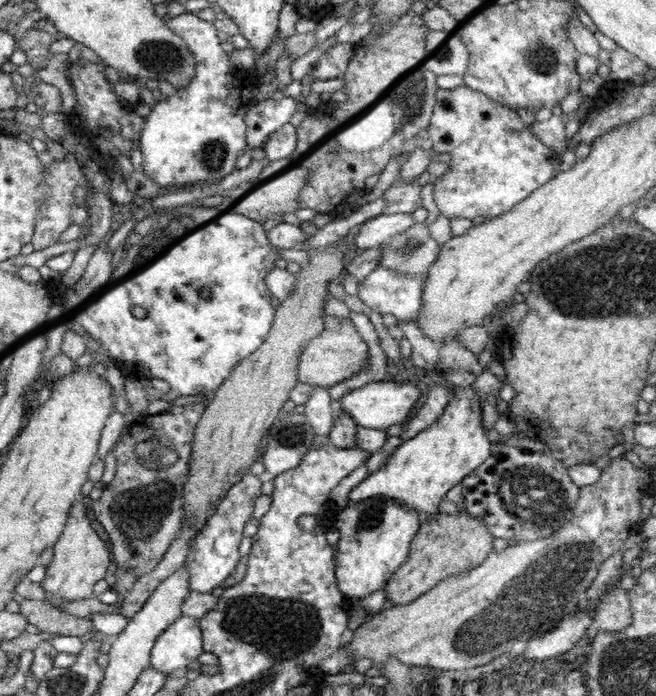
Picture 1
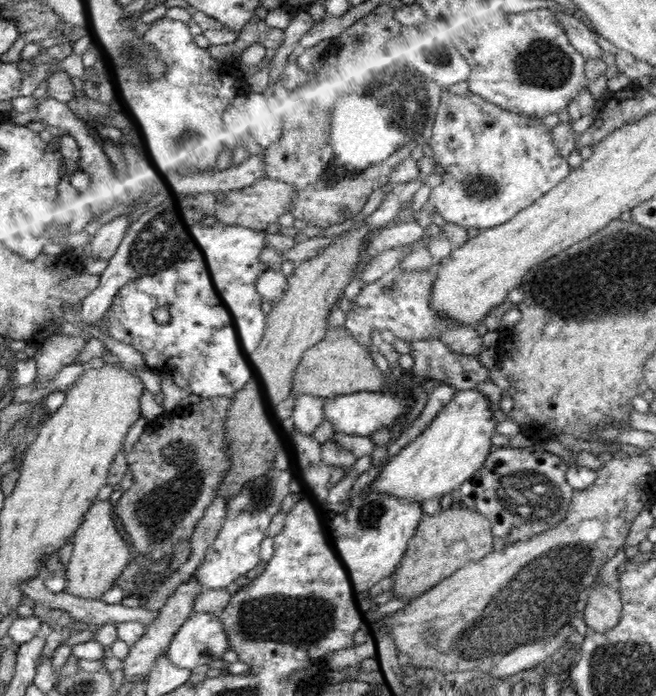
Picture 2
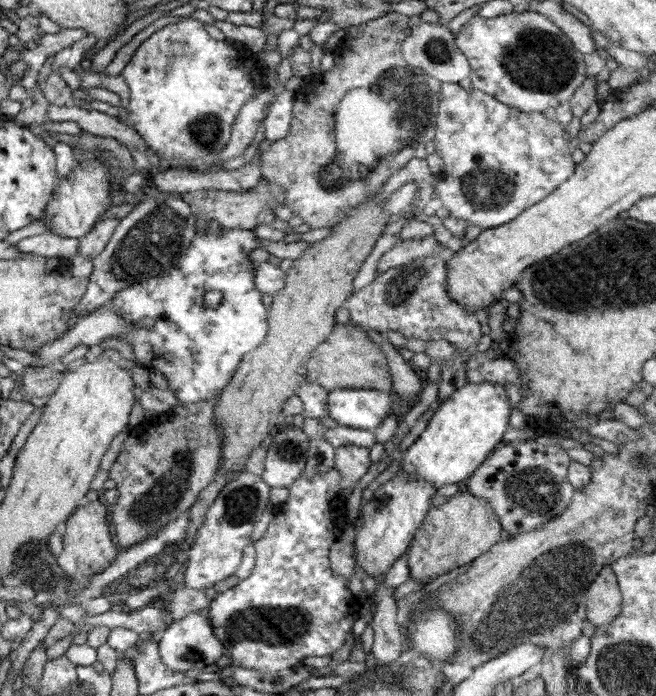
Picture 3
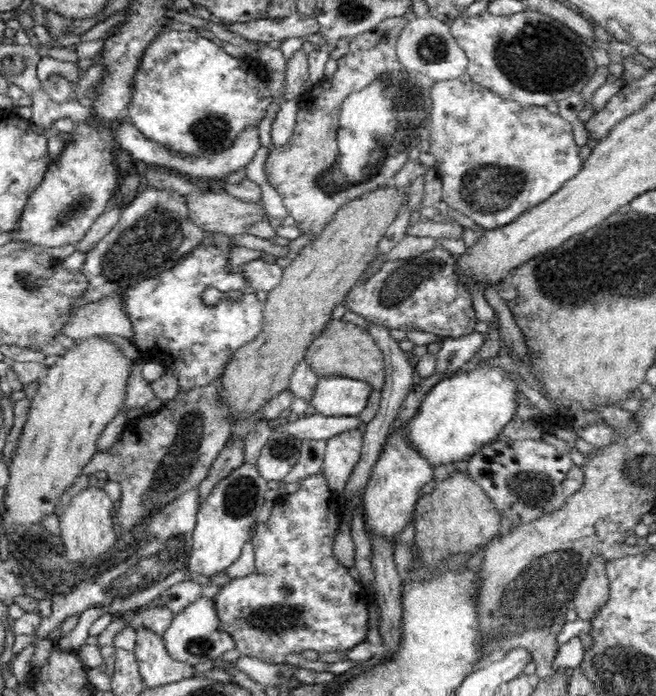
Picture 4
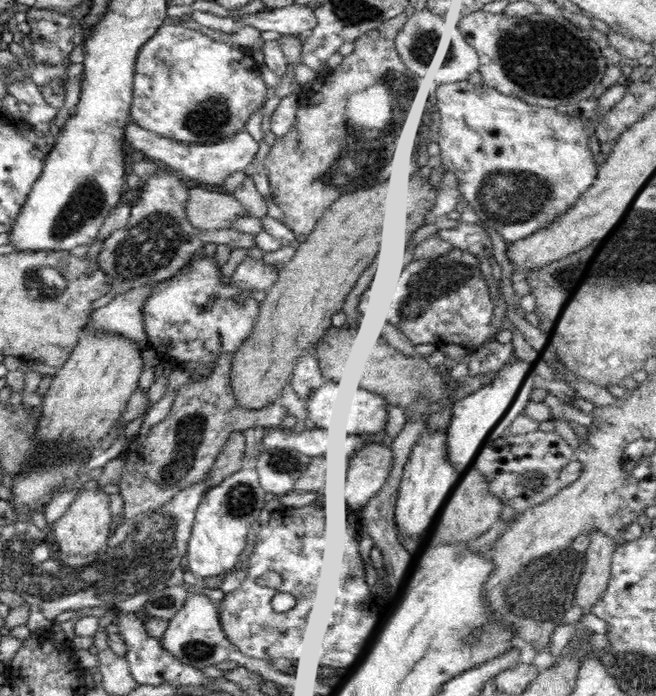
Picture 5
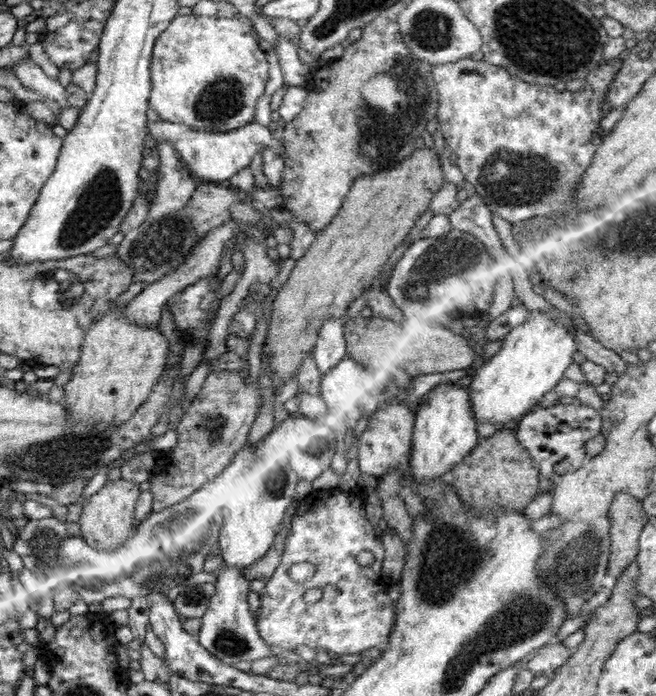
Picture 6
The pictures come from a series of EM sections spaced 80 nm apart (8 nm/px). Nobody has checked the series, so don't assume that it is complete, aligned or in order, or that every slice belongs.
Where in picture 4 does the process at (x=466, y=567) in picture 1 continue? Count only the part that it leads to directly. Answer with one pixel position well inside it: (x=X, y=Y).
(x=462, y=515)

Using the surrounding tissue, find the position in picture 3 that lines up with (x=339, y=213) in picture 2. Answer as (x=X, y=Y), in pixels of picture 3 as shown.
(x=344, y=211)

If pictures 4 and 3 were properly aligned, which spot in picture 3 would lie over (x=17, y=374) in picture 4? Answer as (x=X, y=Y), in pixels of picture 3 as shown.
(x=27, y=382)

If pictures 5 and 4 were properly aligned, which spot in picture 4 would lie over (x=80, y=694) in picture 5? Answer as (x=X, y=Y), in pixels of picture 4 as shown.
(x=90, y=693)

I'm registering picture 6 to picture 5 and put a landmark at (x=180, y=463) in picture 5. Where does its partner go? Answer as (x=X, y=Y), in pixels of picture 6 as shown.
(x=206, y=461)

